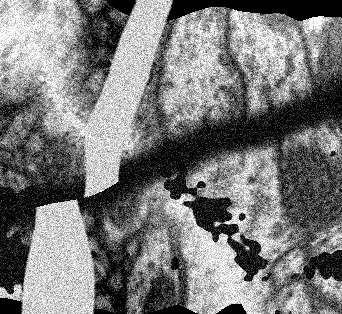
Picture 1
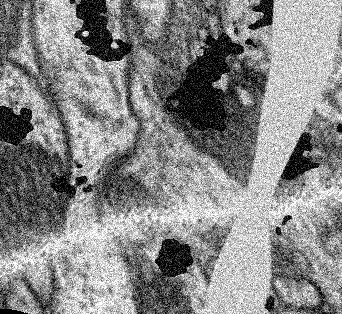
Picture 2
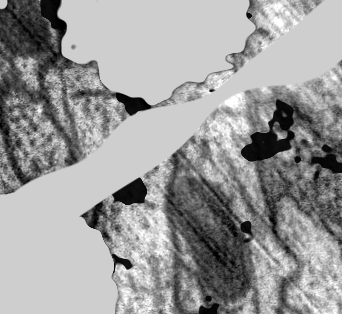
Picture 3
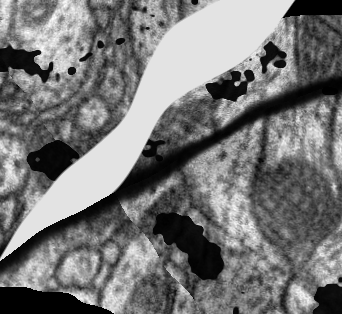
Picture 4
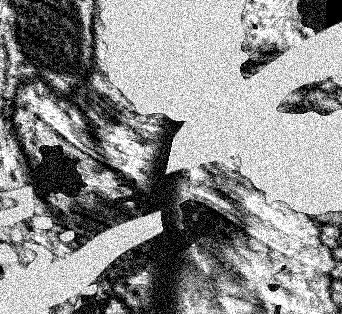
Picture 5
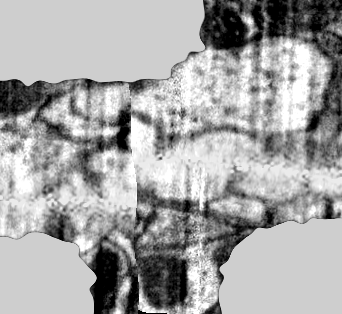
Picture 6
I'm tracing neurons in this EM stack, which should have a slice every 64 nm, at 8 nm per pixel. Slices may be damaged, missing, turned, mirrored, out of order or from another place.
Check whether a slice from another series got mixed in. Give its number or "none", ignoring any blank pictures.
6

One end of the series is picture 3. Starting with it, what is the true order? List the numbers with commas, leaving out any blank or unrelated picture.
3, 5, 1, 4, 2

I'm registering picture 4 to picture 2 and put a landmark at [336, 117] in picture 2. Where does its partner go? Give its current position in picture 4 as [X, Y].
[0, 97]

